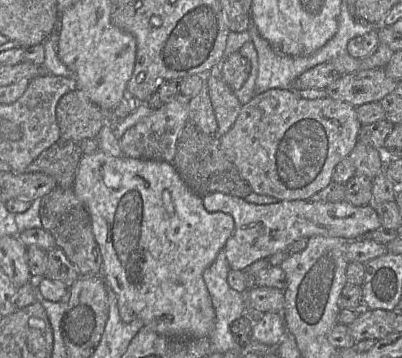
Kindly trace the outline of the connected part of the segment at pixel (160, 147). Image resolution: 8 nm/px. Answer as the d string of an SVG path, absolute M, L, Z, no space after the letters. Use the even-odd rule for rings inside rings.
M180 93L129 128L119 139L123 154L135 159L172 163L177 150L178 137L189 121L189 102L190 99Z

